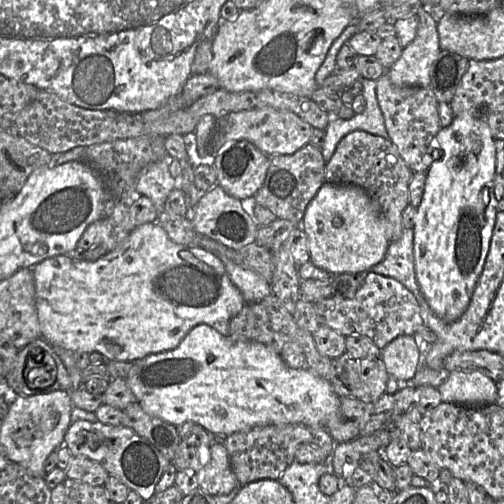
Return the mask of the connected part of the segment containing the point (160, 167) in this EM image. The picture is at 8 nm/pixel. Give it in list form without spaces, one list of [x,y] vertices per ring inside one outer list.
[[[166,155],[162,160],[144,168],[135,184],[135,190],[152,201],[158,214],[164,211],[165,200],[176,184],[169,173],[170,158]]]

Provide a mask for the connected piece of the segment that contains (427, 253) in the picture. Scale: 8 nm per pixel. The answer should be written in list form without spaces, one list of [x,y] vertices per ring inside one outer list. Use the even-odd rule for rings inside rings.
[[[461,113],[449,126],[438,131],[434,148],[439,147],[442,155],[426,171],[425,188],[415,215],[413,253],[416,278],[423,296],[435,315],[451,323],[466,311],[489,252],[498,201],[494,198],[493,188],[489,198],[483,196],[483,188],[497,174],[496,146],[486,123]]]

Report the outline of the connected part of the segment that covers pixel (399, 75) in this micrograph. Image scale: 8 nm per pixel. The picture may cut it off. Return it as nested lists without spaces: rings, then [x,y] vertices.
[[[428,1],[418,10],[419,25],[415,39],[403,48],[399,59],[386,70],[391,82],[397,86],[430,87],[432,67],[440,52],[438,23],[437,17],[433,13],[433,7]]]

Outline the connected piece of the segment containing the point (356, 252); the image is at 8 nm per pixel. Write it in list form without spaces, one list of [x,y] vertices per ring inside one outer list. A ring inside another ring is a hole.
[[[325,182],[308,204],[301,228],[308,238],[310,261],[334,275],[368,271],[383,260],[390,244],[379,207],[364,189],[351,184]]]

